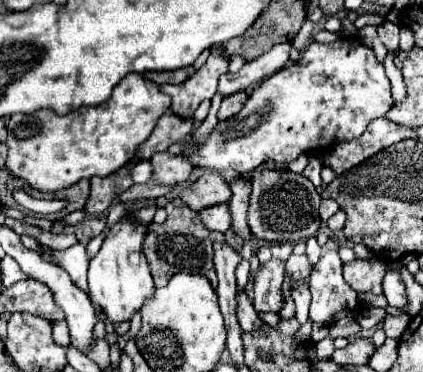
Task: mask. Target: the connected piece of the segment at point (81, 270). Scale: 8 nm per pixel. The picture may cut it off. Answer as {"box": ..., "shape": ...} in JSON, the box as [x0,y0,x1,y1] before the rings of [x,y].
{"box":[40,243,89,294],"shape":[[[76,243],[70,249],[64,249],[64,251],[54,251],[52,253],[48,249],[42,249],[40,253],[54,255],[62,263],[62,269],[72,277],[72,281],[89,294],[87,281],[88,257],[86,257],[86,247],[82,243]]]}

